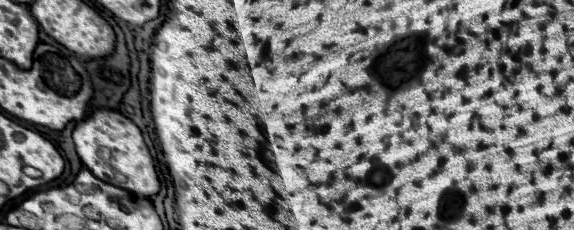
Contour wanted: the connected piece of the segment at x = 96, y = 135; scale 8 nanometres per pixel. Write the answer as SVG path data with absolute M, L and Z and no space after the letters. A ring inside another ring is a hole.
M96 110L92 116L84 118L82 122L76 124L74 132L72 132L74 144L76 144L76 152L82 160L82 164L100 180L114 184L118 188L130 190L138 196L154 196L160 190L160 180L150 156L150 150L142 138L140 128L126 118L124 114L116 112L116 110ZM100 150L108 150L108 162L104 162Z

